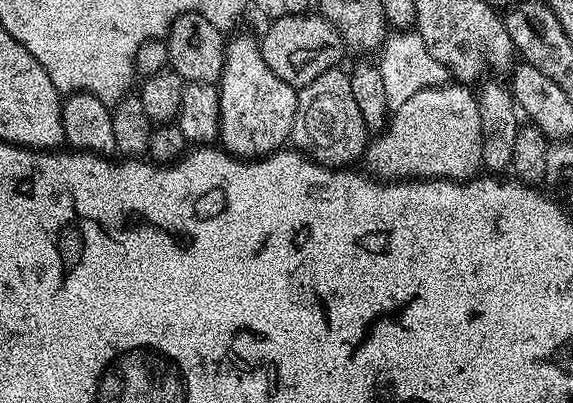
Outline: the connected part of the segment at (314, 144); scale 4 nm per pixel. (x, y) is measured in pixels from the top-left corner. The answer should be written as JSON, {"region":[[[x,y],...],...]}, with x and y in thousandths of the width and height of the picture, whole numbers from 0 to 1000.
{"region":[[[581,169],[562,179],[555,199],[522,216],[517,238],[517,285],[510,310],[508,360],[538,385],[558,412],[607,417],[637,390],[646,350],[642,310],[625,278],[618,228],[611,218],[609,176]]]}

